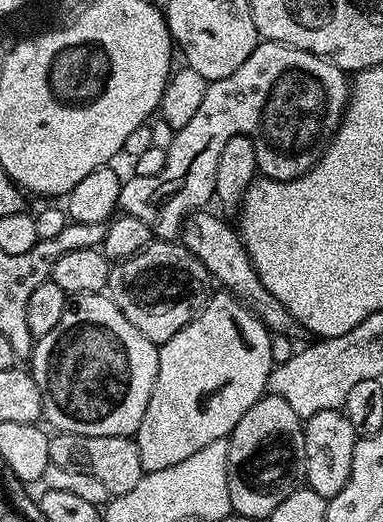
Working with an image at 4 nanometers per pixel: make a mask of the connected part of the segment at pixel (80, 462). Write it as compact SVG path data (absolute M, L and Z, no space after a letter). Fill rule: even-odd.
M54 432L49 439L49 463L59 467L71 467L71 471L87 471L95 475L107 487L113 497L127 495L135 488L145 472L139 459L139 447L133 437L119 435L75 435L74 433Z

